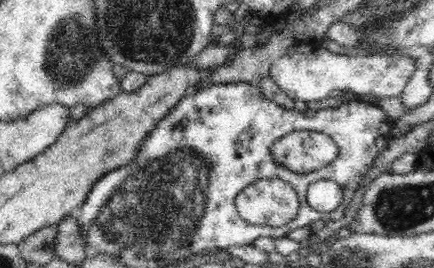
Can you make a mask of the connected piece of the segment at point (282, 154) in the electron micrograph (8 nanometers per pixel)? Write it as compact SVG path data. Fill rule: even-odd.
M312 130L276 140L271 152L278 165L302 174L326 167L340 155L338 144L332 138Z

